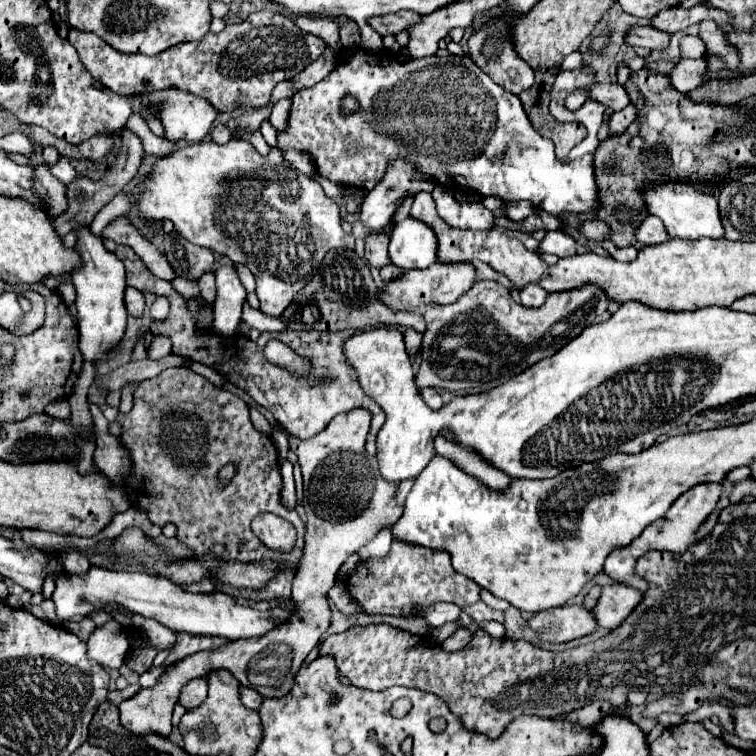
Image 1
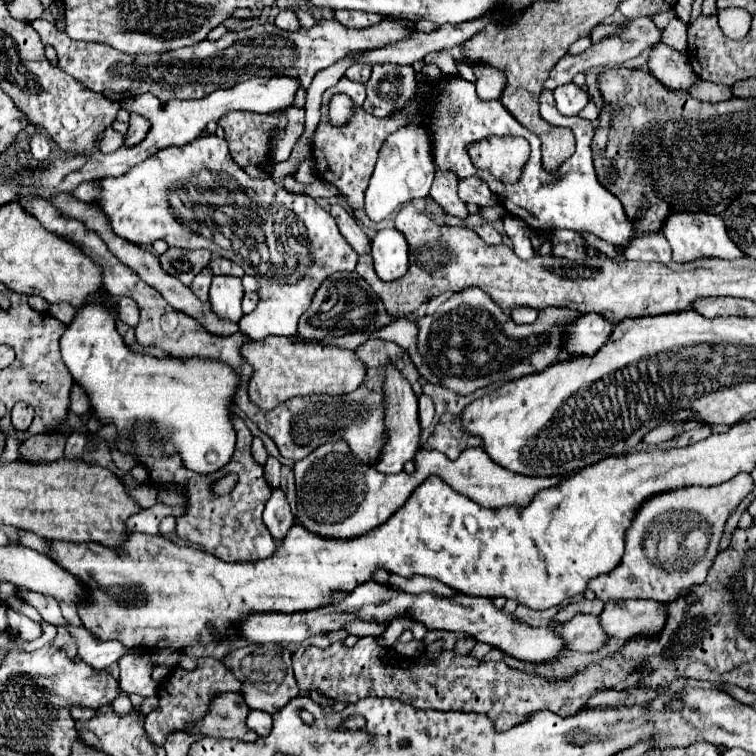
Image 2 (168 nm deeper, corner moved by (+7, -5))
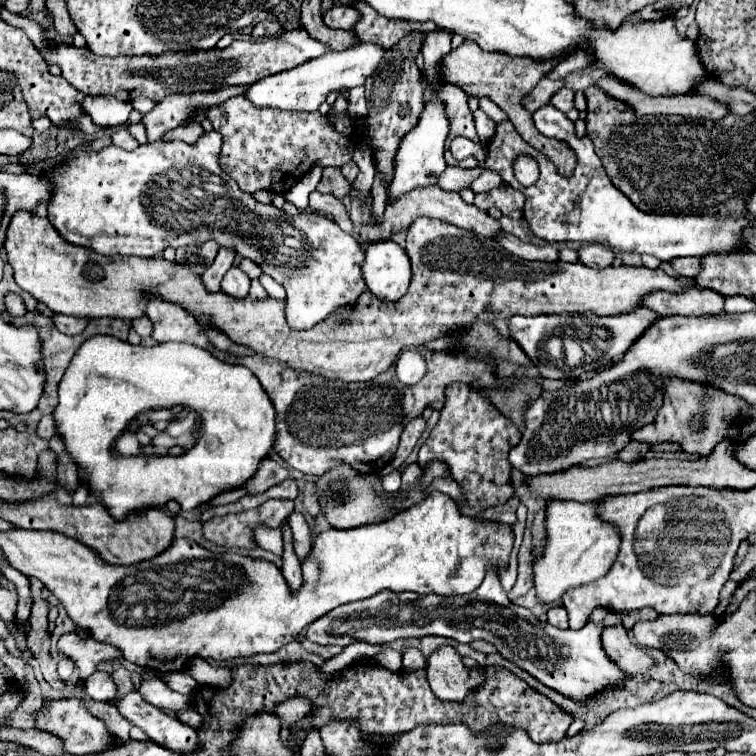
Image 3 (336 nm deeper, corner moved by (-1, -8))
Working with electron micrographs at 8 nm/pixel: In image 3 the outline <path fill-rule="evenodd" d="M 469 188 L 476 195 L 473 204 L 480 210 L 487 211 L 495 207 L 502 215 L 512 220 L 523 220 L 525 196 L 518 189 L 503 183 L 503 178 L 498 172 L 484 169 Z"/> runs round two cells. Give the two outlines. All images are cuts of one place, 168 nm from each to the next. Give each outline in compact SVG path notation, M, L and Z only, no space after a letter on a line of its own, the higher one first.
M485 170L482 174L478 175L477 178L470 184L469 188L473 190L474 194L480 194L481 192L487 192L500 184L503 183L503 178L498 174L498 172L493 172L493 170Z
M502 183L497 188L475 195L473 204L480 210L487 211L495 207L512 220L523 220L525 196L518 189Z

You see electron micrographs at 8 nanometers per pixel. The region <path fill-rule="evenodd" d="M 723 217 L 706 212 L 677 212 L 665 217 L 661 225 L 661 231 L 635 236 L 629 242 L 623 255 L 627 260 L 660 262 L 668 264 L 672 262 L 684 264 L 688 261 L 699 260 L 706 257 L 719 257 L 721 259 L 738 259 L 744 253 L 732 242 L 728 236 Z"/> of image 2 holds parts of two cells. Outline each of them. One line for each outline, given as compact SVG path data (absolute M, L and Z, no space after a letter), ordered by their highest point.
M706 212L670 213L661 225L661 232L672 248L672 259L680 264L706 257L733 260L744 256L727 231L721 215Z
M661 231L635 236L629 242L627 249L622 252L625 259L635 261L660 262L668 264L672 262L672 248Z

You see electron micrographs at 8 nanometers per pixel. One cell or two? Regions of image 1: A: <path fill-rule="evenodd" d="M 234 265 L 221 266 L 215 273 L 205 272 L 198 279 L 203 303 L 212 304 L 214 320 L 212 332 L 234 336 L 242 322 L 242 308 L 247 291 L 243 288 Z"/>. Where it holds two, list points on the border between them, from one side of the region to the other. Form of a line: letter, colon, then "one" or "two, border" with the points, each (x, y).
A: two, border (214, 273), (215, 297), (212, 305)

